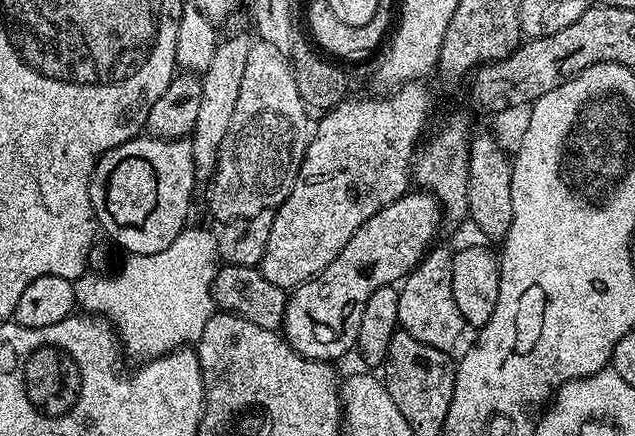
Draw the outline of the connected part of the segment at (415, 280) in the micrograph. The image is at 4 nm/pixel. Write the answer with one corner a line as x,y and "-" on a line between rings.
430,247
417,267
405,277
399,288
399,328
419,338
427,346
435,346
440,352
448,353
457,344
461,331
467,325
459,306
455,306
455,294
451,294
451,266
453,252
450,249

